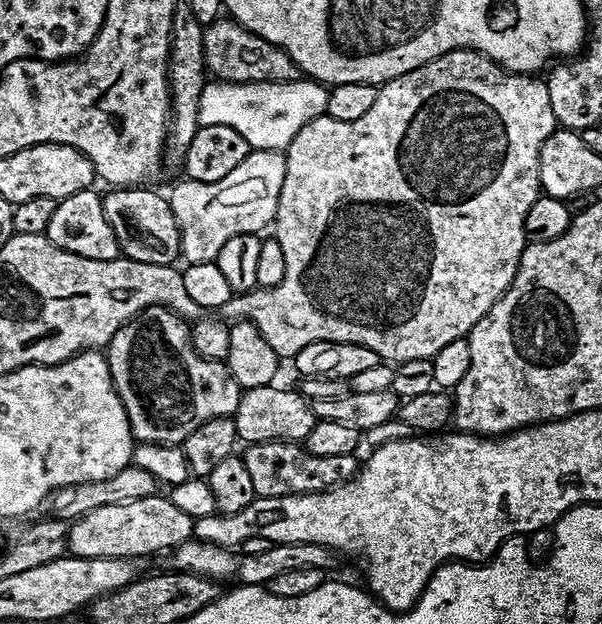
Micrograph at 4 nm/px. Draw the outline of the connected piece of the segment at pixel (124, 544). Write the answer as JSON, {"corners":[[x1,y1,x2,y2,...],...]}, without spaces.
{"corners":[[157,494,150,498,138,498,138,502,130,502,122,506,98,506,98,510,90,510,90,514,79,516,71,521,68,529,68,552,82,558,114,558,115,556,134,556,145,558,155,552,167,553,177,548,182,542,193,539,194,521,186,510,178,510,167,495]]}

